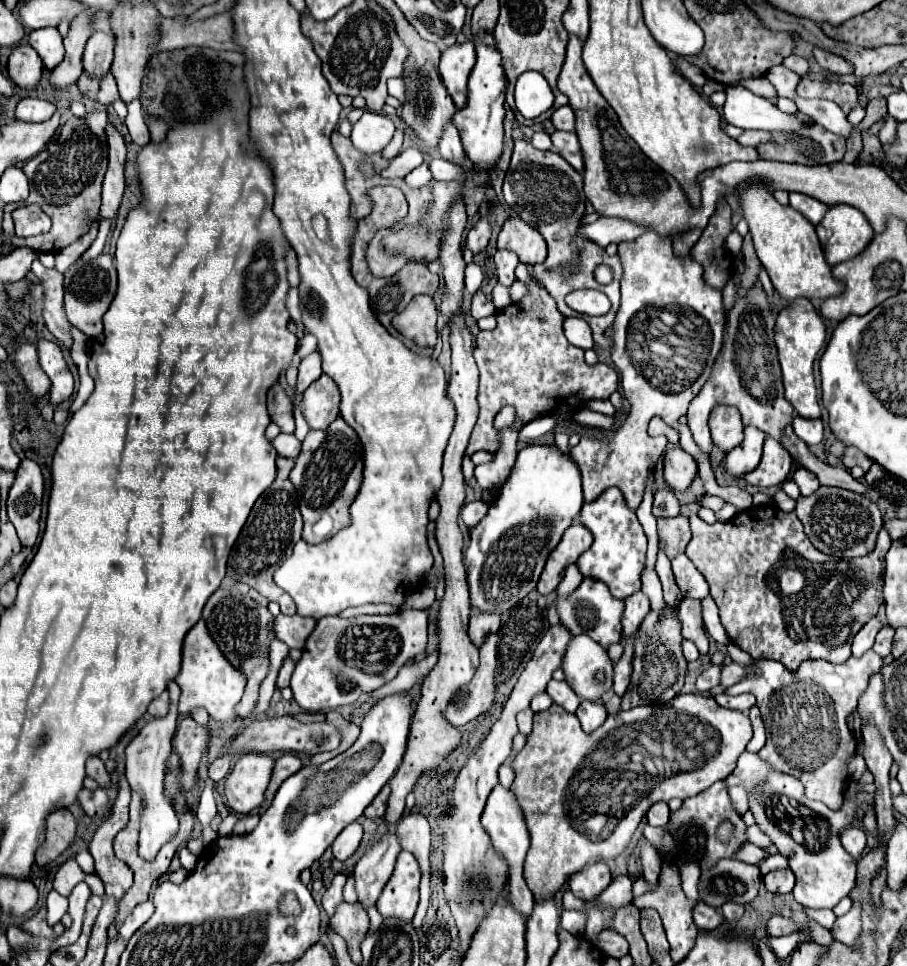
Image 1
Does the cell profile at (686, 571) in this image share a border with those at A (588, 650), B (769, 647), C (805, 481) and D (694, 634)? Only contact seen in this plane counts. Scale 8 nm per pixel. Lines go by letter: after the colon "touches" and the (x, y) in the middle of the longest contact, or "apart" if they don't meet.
A: apart
B: touches (699, 572)
C: apart
D: touches (691, 598)

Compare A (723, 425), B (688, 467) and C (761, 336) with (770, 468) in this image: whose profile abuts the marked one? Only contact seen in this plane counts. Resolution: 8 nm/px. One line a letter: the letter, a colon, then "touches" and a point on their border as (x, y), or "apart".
A: apart
B: apart
C: touches (773, 438)

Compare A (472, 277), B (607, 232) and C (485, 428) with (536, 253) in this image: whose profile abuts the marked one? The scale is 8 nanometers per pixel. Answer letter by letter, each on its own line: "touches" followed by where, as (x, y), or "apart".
A: apart
B: apart
C: touches (525, 264)

